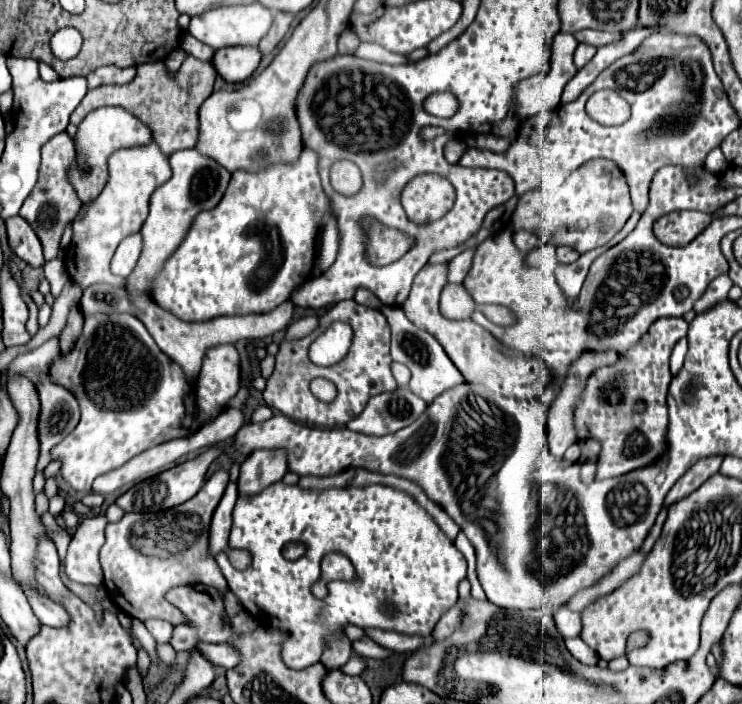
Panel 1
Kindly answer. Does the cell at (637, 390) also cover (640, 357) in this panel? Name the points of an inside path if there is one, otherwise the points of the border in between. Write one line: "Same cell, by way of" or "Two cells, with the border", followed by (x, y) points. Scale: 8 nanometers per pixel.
Same cell, by way of (639, 383), (637, 374)

